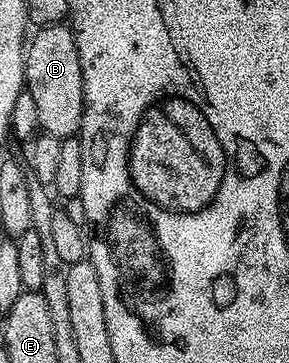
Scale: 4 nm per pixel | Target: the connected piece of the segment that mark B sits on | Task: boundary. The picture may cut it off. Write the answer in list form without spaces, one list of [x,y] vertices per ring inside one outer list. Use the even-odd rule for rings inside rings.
[[[65,23],[47,24],[31,35],[26,48],[26,87],[25,91],[32,94],[36,102],[36,118],[39,129],[48,135],[59,138],[74,138],[79,135],[84,114],[84,78],[80,66],[80,54],[76,46],[73,27]]]

